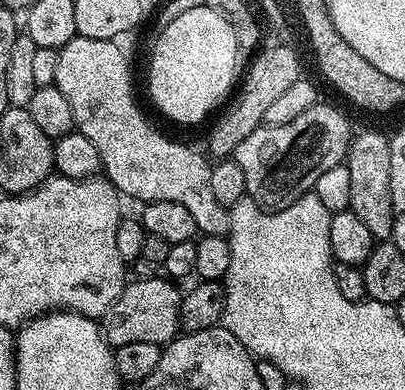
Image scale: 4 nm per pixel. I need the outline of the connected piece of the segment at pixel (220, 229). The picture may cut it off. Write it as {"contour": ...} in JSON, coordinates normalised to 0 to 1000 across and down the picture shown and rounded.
{"contour":[[[190,90],[146,128],[148,149],[133,213],[173,264],[185,338],[212,346],[212,356],[232,367],[247,400],[254,451],[264,454],[309,508],[338,505],[346,521],[449,521],[449,531],[459,531],[459,541],[479,551],[479,572],[496,600],[556,605],[563,585],[573,579],[563,559],[565,528],[538,521],[538,510],[528,510],[528,497],[519,490],[523,423],[516,405],[501,390],[481,392],[469,374],[452,372],[444,362],[402,351],[356,303],[356,290],[336,272],[336,249],[326,241],[326,177],[316,169],[316,146],[291,118],[286,105],[212,100]]]}

